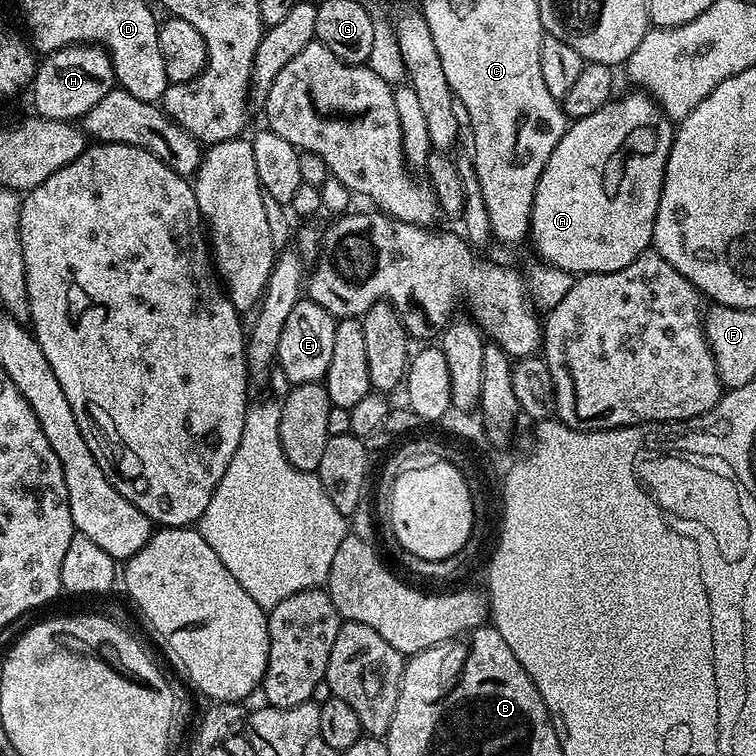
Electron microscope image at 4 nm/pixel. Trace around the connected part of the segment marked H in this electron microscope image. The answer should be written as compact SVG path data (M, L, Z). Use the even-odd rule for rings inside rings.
M71 44L57 52L47 53L36 65L36 75L32 78L30 93L35 115L43 120L79 121L112 88L117 87L116 75L107 52L95 44Z

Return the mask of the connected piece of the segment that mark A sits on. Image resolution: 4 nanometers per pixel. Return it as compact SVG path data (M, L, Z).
M632 90L629 96L609 100L602 110L594 110L594 114L586 114L586 118L573 120L568 129L562 134L558 146L554 146L554 154L550 154L550 162L542 170L538 178L538 186L534 190L534 206L532 207L532 226L530 229L531 243L536 243L540 251L539 259L543 263L551 264L553 268L561 268L573 274L587 274L590 272L613 272L630 266L642 253L649 251L654 234L654 222L658 214L658 202L664 185L664 171L666 158L670 154L670 146L674 135L673 121L669 120L660 105L643 90Z

